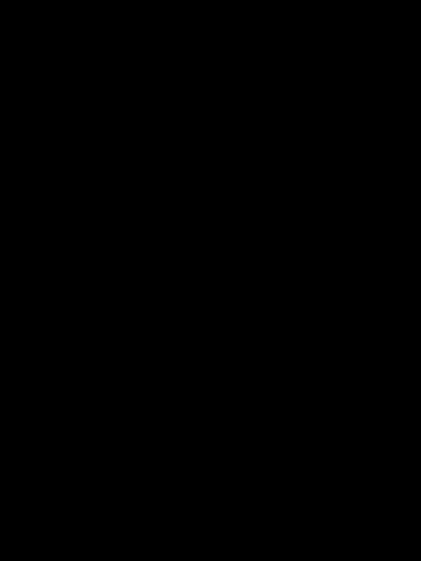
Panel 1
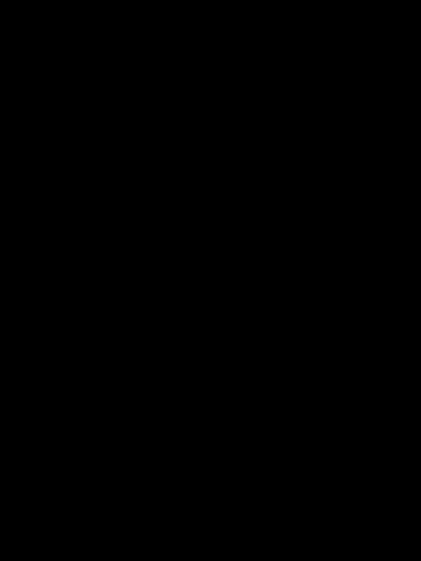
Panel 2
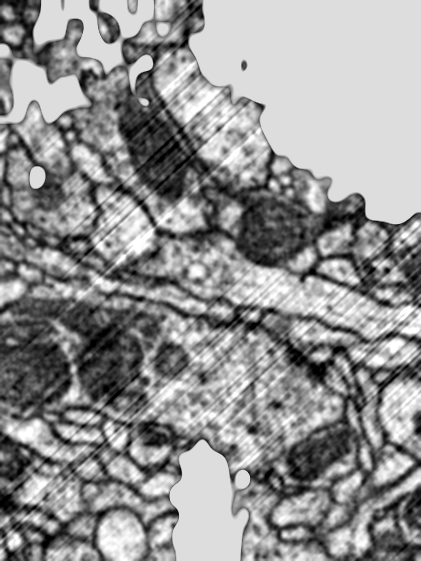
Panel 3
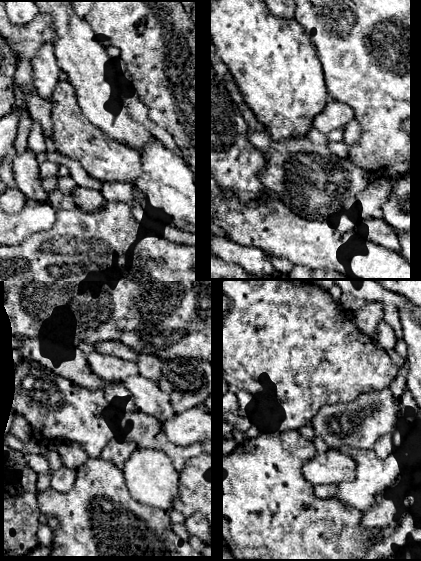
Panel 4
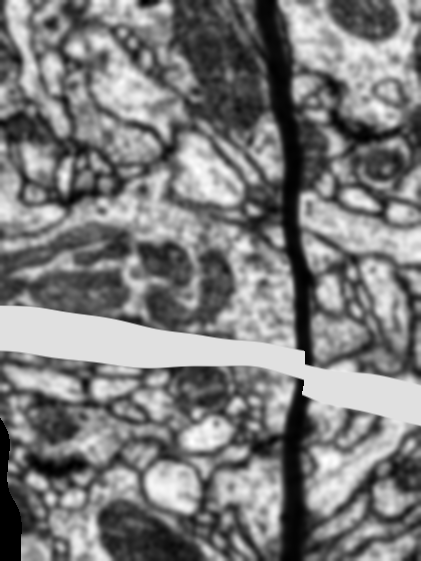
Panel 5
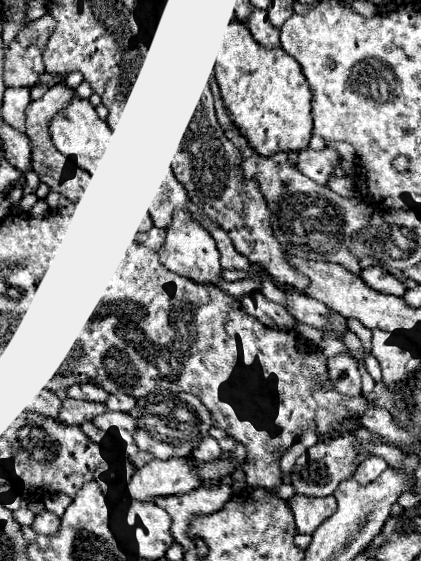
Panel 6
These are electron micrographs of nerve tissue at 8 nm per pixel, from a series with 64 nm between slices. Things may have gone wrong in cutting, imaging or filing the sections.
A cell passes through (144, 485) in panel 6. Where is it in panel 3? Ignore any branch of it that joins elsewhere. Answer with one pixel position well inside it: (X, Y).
(158, 484)

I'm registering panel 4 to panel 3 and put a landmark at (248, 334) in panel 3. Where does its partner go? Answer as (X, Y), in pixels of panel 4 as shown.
(302, 287)

